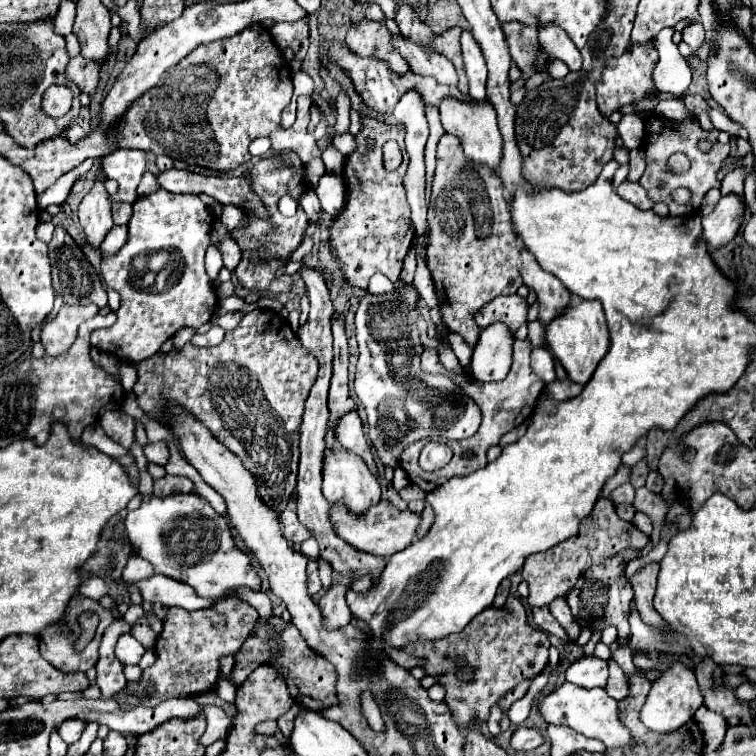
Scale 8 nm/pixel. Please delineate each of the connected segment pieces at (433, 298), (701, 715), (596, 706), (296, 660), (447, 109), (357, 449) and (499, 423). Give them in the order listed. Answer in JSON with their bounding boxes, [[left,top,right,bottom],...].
[[413,263,439,309],[694,705,727,754],[539,683,635,749],[231,615,339,711],[439,99,503,171],[335,415,377,475],[401,339,545,493]]

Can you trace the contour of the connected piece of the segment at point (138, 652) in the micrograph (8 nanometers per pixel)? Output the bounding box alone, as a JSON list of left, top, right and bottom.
[115,633,145,663]

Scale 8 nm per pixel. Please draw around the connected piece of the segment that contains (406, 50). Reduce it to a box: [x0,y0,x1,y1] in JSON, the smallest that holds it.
[393,35,457,85]

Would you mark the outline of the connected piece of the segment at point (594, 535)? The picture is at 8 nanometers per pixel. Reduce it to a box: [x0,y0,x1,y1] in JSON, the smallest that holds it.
[521,497,649,605]

